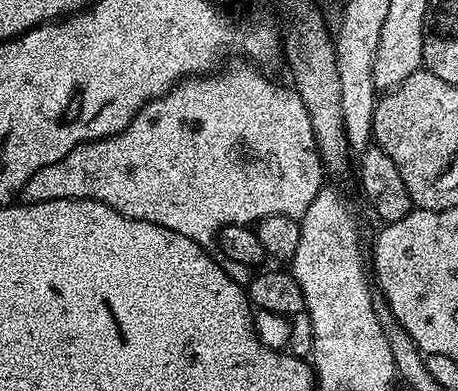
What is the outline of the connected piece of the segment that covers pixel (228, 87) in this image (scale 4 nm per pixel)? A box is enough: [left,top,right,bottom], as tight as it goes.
[22,61,325,248]

